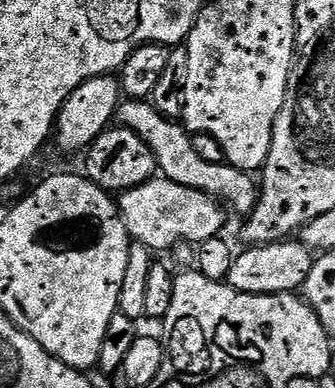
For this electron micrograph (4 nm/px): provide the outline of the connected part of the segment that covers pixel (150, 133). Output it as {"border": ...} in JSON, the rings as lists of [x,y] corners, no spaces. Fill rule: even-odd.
{"border":[[[124,100],[119,106],[117,121],[124,129],[131,129],[146,145],[155,152],[155,163],[158,172],[173,183],[193,187],[218,199],[224,206],[236,209],[242,215],[250,215],[259,199],[259,189],[250,172],[236,169],[226,163],[218,165],[215,161],[206,161],[195,150],[192,134],[178,120],[164,117],[155,109],[150,100]]]}

